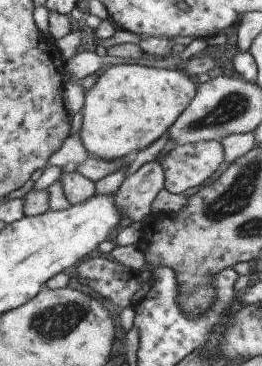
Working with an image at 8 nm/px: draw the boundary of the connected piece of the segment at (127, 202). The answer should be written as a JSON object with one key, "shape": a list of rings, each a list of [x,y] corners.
{"shape":[[[158,161],[146,163],[128,177],[116,195],[116,205],[128,223],[144,221],[152,213],[152,203],[164,187],[164,171]]]}

